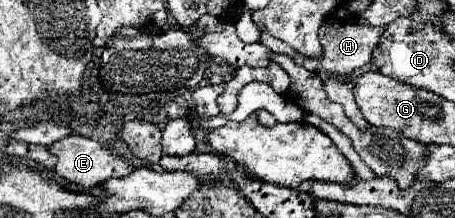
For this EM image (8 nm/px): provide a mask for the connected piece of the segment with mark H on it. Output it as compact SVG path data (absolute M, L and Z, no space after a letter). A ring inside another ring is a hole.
M323 23L319 28L318 37L322 40L322 60L318 58L306 58L304 54L296 52L292 46L284 44L282 40L276 40L274 36L268 36L268 32L260 32L260 42L264 46L268 46L272 52L278 52L278 54L288 54L294 58L294 62L298 62L300 66L304 66L306 62L306 68L312 70L312 72L330 72L330 74L350 74L358 68L362 68L364 64L370 62L372 58L372 50L378 46L380 42L380 36L382 36L384 28L382 26L368 26L368 24L338 24L338 26L332 26L332 24Z

